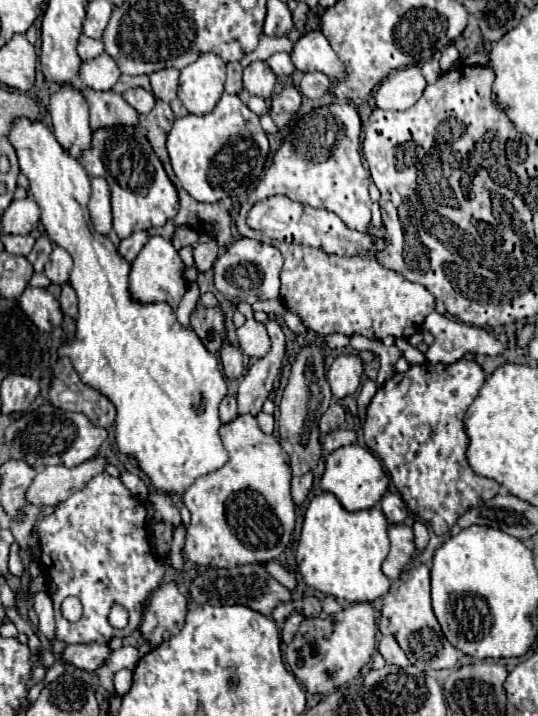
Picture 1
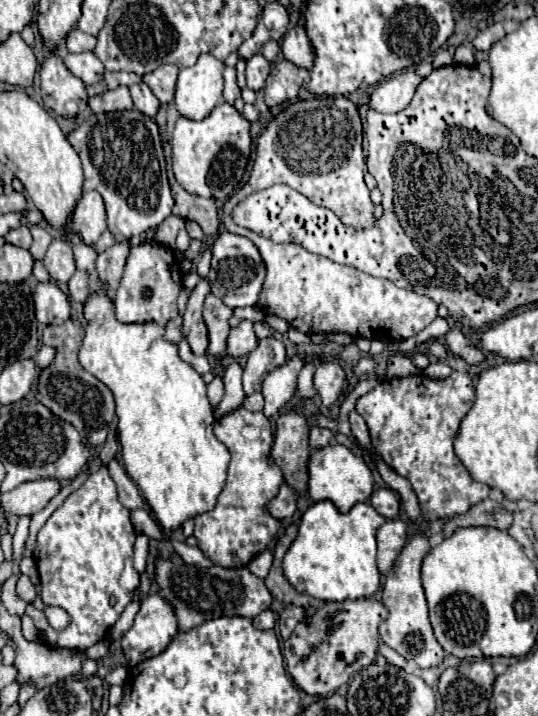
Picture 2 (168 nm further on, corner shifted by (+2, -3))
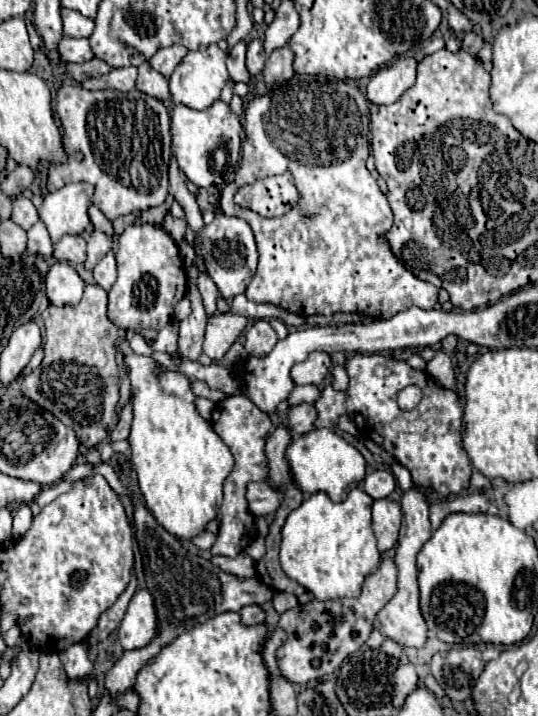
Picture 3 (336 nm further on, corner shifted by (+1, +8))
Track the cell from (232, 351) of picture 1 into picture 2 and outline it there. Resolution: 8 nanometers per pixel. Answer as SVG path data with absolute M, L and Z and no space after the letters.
M208 294L204 300L204 322L208 326L208 356L212 356L218 372L222 368L222 360L226 356L226 342L228 342L228 332L230 332L230 316L234 314L232 308L228 308L220 298Z

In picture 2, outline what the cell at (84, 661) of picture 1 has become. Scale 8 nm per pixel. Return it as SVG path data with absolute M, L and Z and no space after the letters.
M22 636L16 638L16 668L18 682L32 680L36 688L54 684L58 678L74 676L82 670L86 656L82 652L52 648L38 642L28 642Z

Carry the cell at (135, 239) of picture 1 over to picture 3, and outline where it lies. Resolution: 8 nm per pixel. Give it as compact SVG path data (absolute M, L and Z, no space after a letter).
M109 251L95 267L93 267L93 277L97 281L99 287L103 287L105 291L111 289L111 285L117 279L117 269L115 269L115 253Z

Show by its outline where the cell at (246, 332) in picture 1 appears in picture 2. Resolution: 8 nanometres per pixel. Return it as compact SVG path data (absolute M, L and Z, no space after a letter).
M242 320L238 328L232 328L232 330L230 330L226 356L246 356L246 354L250 354L252 350L256 350L256 344L258 344L258 338L256 338L256 334L254 334L252 322Z

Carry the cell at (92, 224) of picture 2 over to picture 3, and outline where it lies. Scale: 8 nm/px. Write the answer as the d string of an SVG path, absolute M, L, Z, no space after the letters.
M67 183L59 191L47 193L43 197L39 219L47 225L51 241L57 243L63 235L81 235L91 225L87 207L91 205L89 193L91 185L85 183Z

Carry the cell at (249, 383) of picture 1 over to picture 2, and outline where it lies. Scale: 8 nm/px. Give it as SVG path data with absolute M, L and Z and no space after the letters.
M276 338L260 340L258 348L248 356L248 364L242 374L244 394L250 396L254 392L260 392L264 376L282 366L284 362L286 362L286 348L280 340Z

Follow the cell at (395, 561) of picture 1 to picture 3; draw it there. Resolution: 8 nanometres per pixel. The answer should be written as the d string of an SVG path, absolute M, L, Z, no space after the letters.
M375 499L373 503L373 531L377 537L377 547L381 553L387 553L399 537L401 527L401 505L393 499Z

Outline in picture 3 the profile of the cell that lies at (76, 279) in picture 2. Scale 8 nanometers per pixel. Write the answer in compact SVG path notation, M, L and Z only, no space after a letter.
M93 229L93 233L87 239L87 261L83 263L85 269L93 269L111 249L113 249L113 235L103 233L101 229Z

